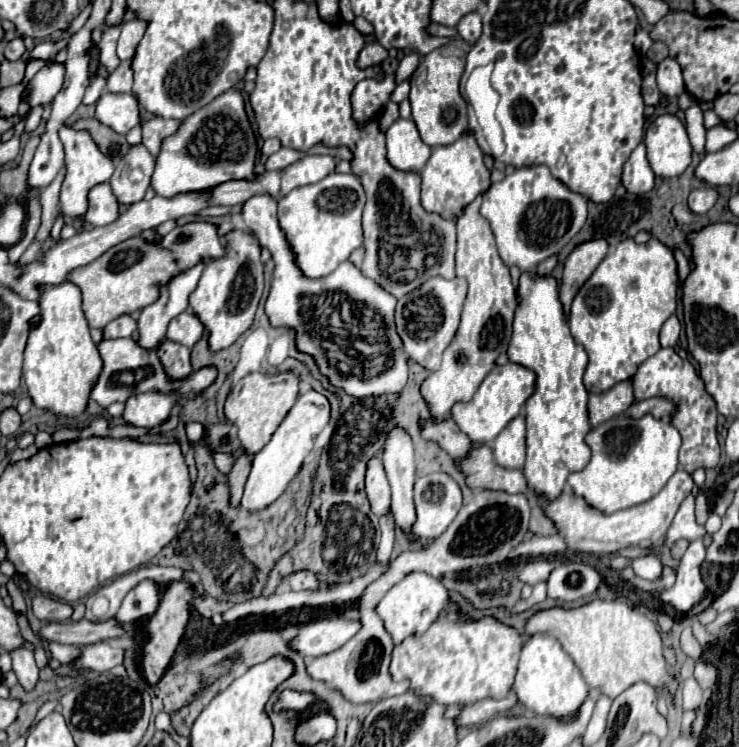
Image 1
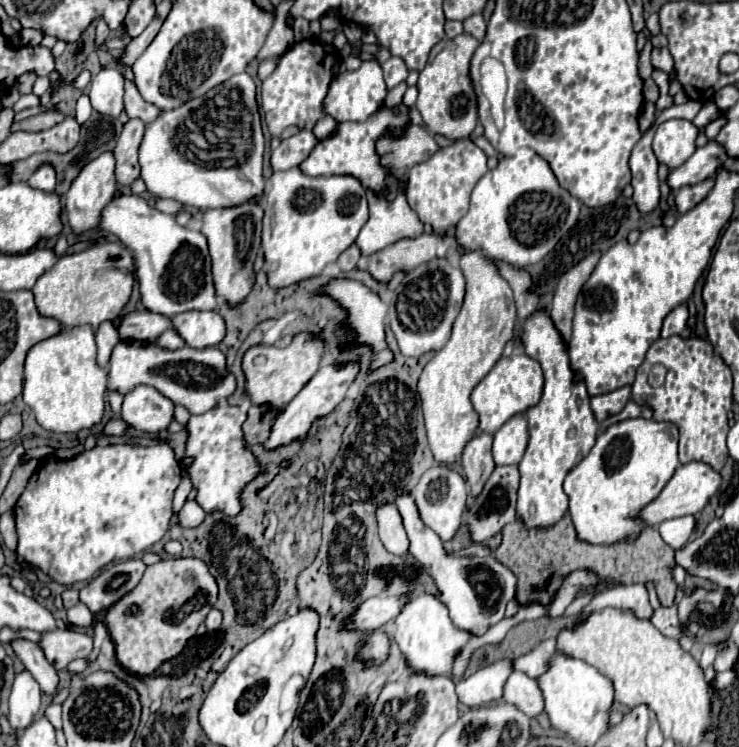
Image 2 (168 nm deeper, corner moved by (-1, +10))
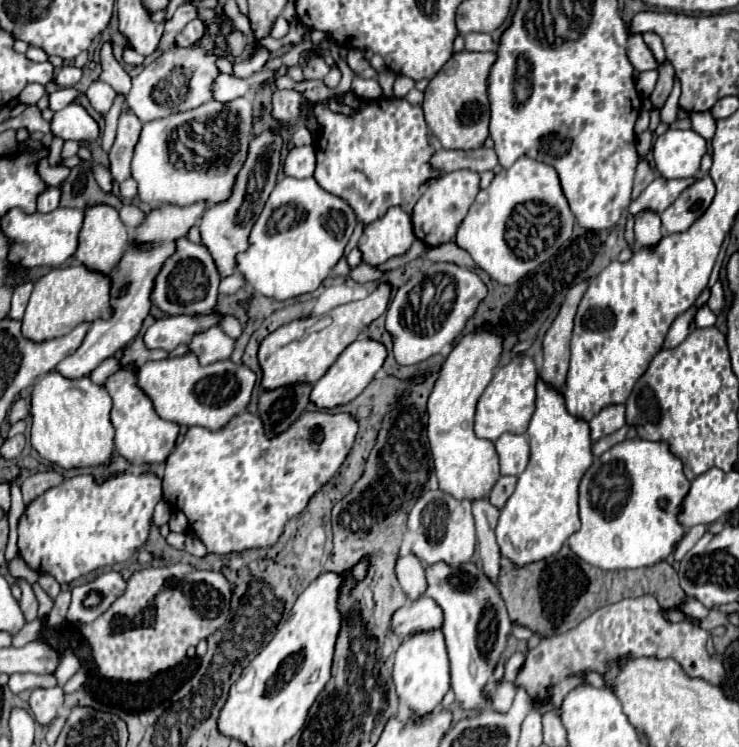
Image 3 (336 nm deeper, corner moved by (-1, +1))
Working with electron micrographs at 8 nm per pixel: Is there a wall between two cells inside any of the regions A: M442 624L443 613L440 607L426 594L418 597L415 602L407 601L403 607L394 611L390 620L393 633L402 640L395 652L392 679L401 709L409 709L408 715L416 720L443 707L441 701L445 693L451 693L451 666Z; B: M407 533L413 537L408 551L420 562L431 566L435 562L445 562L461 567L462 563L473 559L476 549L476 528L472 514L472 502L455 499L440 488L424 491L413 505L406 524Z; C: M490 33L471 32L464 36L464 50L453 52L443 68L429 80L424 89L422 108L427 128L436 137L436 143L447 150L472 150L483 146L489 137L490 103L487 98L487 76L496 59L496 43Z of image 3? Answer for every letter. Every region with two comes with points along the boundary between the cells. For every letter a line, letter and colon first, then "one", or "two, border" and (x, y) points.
A: two, border (441, 628), (438, 627), (425, 632), (409, 634), (402, 640)
B: one
C: two, border (464, 50), (479, 51), (494, 51)

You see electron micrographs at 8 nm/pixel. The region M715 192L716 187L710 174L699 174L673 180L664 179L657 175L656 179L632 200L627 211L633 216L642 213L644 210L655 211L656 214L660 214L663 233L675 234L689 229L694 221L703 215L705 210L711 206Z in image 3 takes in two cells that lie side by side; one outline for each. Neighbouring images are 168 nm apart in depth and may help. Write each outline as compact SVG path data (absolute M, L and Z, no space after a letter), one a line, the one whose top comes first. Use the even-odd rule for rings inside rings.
M699 174L695 183L682 191L678 199L660 214L663 233L675 234L689 229L711 206L715 192L710 174Z
M660 175L656 176L651 184L640 192L628 207L628 212L633 216L642 213L644 210L655 211L661 214L675 202L682 191L695 183L698 175L681 179L664 179Z

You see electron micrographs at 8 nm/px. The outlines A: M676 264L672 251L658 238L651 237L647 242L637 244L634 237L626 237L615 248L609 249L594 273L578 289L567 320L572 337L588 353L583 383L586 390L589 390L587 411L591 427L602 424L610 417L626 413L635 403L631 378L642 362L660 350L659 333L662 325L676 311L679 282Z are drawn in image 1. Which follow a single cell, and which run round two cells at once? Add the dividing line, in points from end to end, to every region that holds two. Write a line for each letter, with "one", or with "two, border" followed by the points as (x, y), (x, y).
A: two, border (630, 380), (617, 381), (604, 391), (589, 392)

